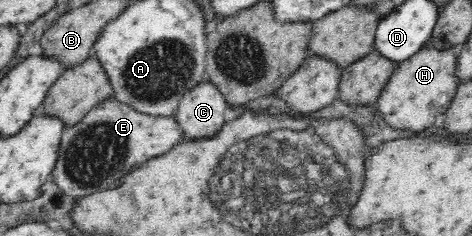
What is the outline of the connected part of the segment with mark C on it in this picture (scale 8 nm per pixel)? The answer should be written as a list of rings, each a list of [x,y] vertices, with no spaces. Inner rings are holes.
[[[205,77],[205,81],[195,85],[181,97],[174,116],[185,136],[195,137],[195,139],[197,137],[207,137],[207,135],[219,131],[221,125],[225,123],[224,113],[228,105],[229,103],[226,101],[224,94],[220,92],[220,89]]]

